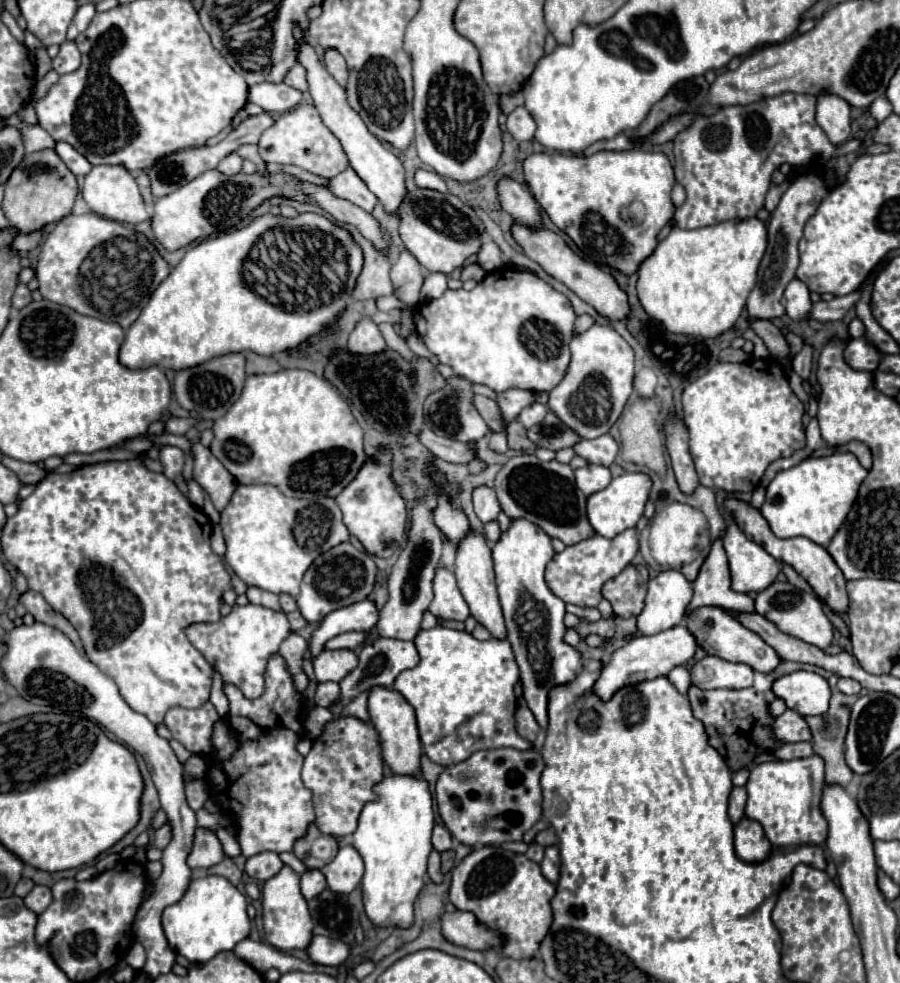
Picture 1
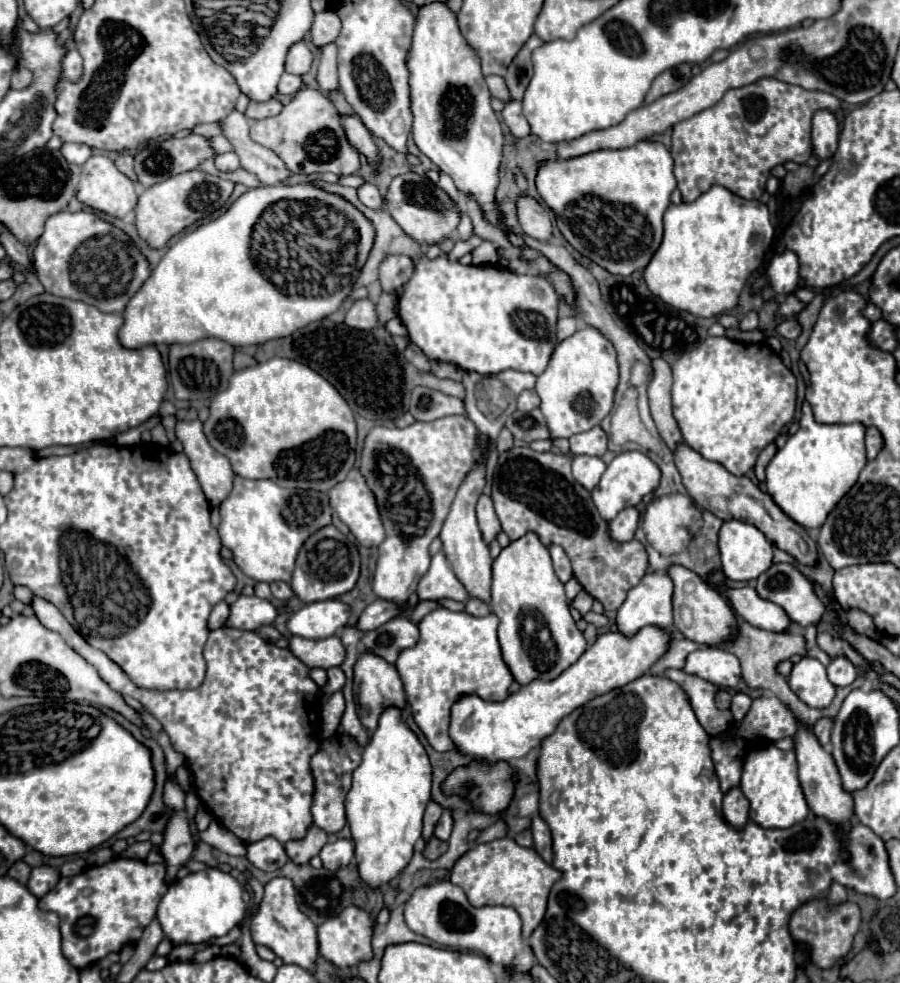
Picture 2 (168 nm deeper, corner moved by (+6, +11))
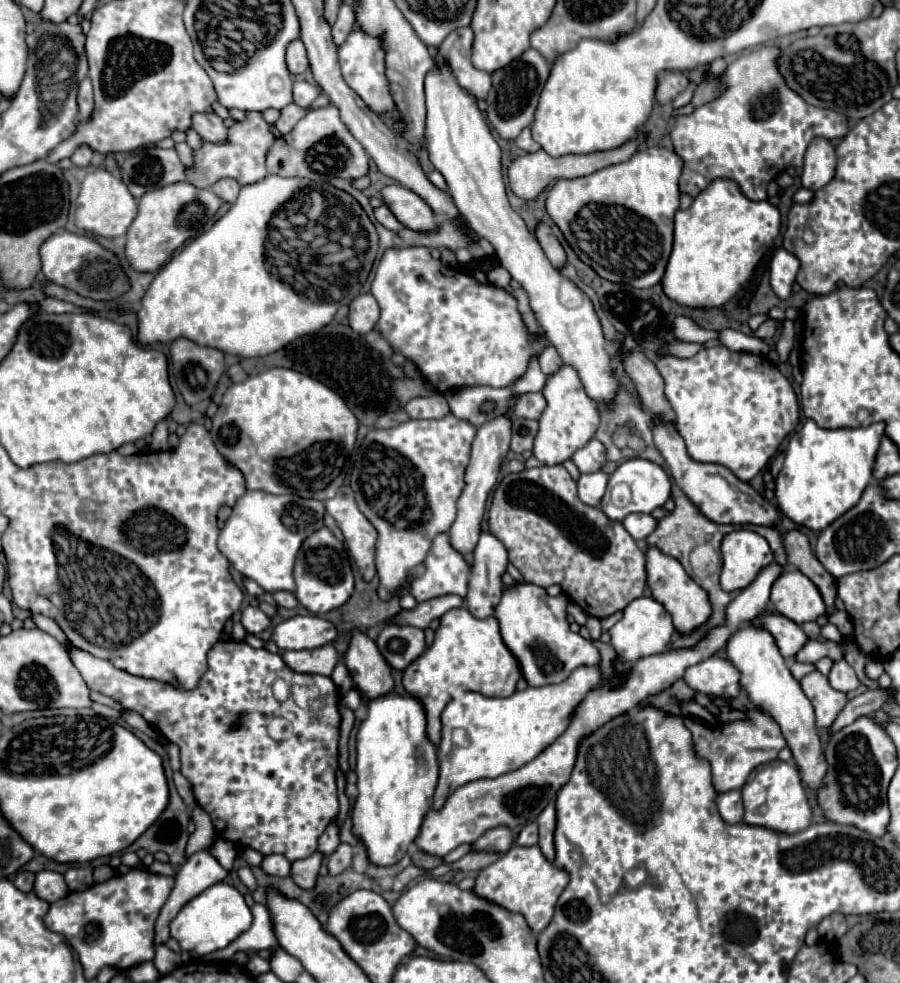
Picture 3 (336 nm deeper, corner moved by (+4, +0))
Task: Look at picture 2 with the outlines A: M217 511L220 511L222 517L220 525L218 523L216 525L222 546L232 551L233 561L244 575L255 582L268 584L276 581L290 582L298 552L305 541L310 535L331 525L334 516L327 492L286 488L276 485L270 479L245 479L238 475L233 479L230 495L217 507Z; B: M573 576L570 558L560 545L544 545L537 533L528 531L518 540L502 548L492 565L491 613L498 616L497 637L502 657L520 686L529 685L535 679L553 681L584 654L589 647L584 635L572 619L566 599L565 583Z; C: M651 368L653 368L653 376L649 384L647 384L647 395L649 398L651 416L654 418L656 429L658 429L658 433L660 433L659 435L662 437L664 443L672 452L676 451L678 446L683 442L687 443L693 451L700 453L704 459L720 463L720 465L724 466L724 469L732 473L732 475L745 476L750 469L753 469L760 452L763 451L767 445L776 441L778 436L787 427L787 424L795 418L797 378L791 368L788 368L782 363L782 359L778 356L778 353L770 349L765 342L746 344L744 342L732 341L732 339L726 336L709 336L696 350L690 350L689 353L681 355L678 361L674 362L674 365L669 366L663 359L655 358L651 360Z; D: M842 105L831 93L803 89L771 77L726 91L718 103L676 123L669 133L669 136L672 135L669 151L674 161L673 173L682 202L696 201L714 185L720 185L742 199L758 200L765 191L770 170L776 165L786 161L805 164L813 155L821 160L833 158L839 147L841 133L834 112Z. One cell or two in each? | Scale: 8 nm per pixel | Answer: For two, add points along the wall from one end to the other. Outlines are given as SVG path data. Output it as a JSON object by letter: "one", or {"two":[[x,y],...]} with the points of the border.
{"A":"one","B":{"two":[[547,546],[553,571],[564,583]]},"C":{"two":[[671,366],[670,398],[672,413],[683,441]]},"D":{"two":[[833,112],[828,108],[819,108],[811,116],[811,144],[815,154]]}}

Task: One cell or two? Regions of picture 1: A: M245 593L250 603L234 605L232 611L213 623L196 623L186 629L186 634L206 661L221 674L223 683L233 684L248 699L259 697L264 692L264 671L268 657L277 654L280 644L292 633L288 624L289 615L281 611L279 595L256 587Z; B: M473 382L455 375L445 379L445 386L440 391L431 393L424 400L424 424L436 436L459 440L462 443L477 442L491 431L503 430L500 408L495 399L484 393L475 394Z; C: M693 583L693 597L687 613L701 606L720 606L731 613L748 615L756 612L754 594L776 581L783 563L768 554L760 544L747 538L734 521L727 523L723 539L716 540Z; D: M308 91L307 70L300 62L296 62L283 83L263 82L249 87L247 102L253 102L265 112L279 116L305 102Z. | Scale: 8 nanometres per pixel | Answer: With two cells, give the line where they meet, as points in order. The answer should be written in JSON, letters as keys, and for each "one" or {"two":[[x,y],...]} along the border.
{"A":{"two":[[250,603],[265,607],[280,611]]},"B":{"two":[[475,394],[471,398],[471,405],[491,430]]},"C":{"two":[[721,539],[730,574],[730,587],[736,591],[751,595]]},"D":{"two":[[283,83],[299,89],[304,94]]}}

